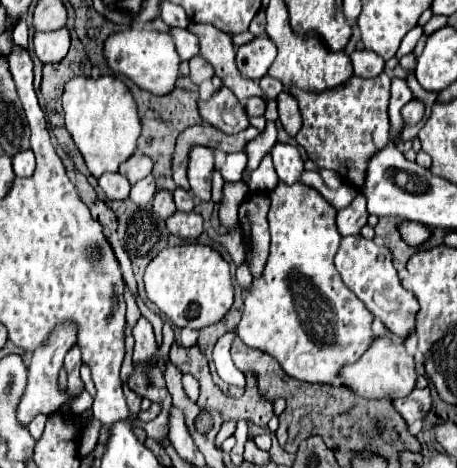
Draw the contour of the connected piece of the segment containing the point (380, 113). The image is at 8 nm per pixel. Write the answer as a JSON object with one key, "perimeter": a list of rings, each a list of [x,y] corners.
{"perimeter":[[[380,73],[372,79],[350,77],[344,85],[326,89],[322,93],[306,93],[296,87],[290,93],[298,99],[302,111],[302,129],[296,135],[296,141],[306,149],[308,157],[320,169],[336,171],[342,181],[358,191],[362,175],[366,175],[366,163],[382,143],[390,141],[390,77]]]}

